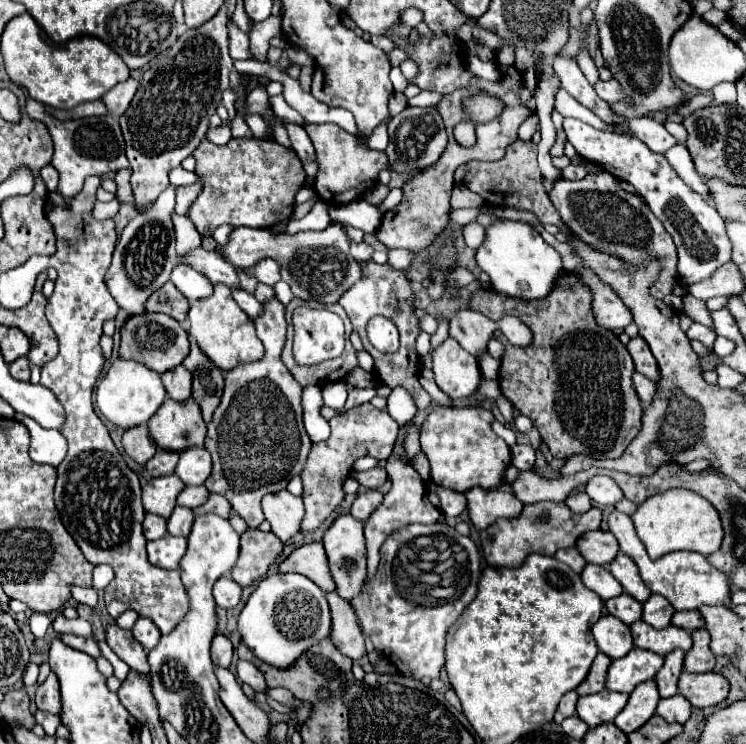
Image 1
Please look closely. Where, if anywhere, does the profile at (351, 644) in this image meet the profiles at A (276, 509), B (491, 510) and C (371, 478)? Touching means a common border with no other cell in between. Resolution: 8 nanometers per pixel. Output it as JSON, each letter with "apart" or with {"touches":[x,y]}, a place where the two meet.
{"A":"apart","B":"apart","C":"apart"}

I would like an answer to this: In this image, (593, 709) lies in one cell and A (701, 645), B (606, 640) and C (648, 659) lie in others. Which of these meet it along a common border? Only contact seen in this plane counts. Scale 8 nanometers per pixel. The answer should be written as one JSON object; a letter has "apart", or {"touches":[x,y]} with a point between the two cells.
{"A":"apart","B":"apart","C":{"touches":[616,690]}}

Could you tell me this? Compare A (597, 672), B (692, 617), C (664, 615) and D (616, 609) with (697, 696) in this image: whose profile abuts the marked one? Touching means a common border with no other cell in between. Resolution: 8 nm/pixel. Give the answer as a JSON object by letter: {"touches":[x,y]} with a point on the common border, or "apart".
{"A":"apart","B":"apart","C":"apart","D":"apart"}

